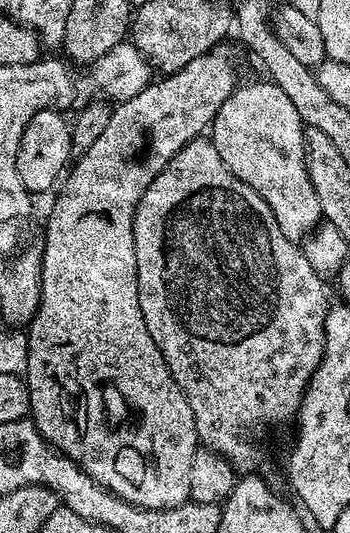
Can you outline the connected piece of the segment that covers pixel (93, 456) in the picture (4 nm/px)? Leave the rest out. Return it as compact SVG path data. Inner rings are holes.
M218 47L215 49L209 50L208 53L199 55L195 59L191 59L191 63L187 63L183 68L177 70L176 73L170 73L168 75L162 76L158 79L153 79L149 82L149 85L145 89L139 91L134 98L127 99L126 101L120 102L116 106L117 110L113 109L110 112L110 122L105 126L103 133L99 135L99 139L95 140L95 143L88 148L87 153L81 158L75 161L73 166L74 169L68 170L69 178L65 181L65 186L61 189L61 194L53 201L53 210L49 213L49 222L45 225L45 249L40 250L41 254L41 302L37 308L37 314L33 317L33 320L29 322L27 326L27 336L28 336L28 349L26 351L26 369L24 371L23 377L29 386L29 411L31 414L31 420L34 425L36 425L39 432L41 432L41 437L44 441L49 442L50 446L56 452L60 453L62 457L71 458L78 467L83 470L87 475L91 475L91 479L96 481L98 485L101 485L105 489L109 489L117 497L122 497L127 503L132 505L138 505L144 509L174 509L180 505L184 505L186 501L190 500L189 492L191 491L191 459L195 459L195 451L199 447L199 442L197 440L197 432L195 431L195 415L191 415L191 407L187 403L187 399L183 395L183 391L175 383L175 379L169 373L169 368L165 365L165 360L163 355L159 351L159 347L151 339L151 335L147 331L147 325L143 323L142 311L139 307L139 291L137 290L137 268L135 267L135 249L133 247L133 212L137 210L137 203L143 191L147 191L147 187L152 183L158 174L165 169L165 166L168 165L169 161L176 153L178 153L181 148L183 148L188 141L193 141L195 138L202 136L210 128L213 116L219 111L219 107L223 104L226 99L233 94L235 88L235 82L233 82L233 73L229 70L229 53L225 50L225 47Z

